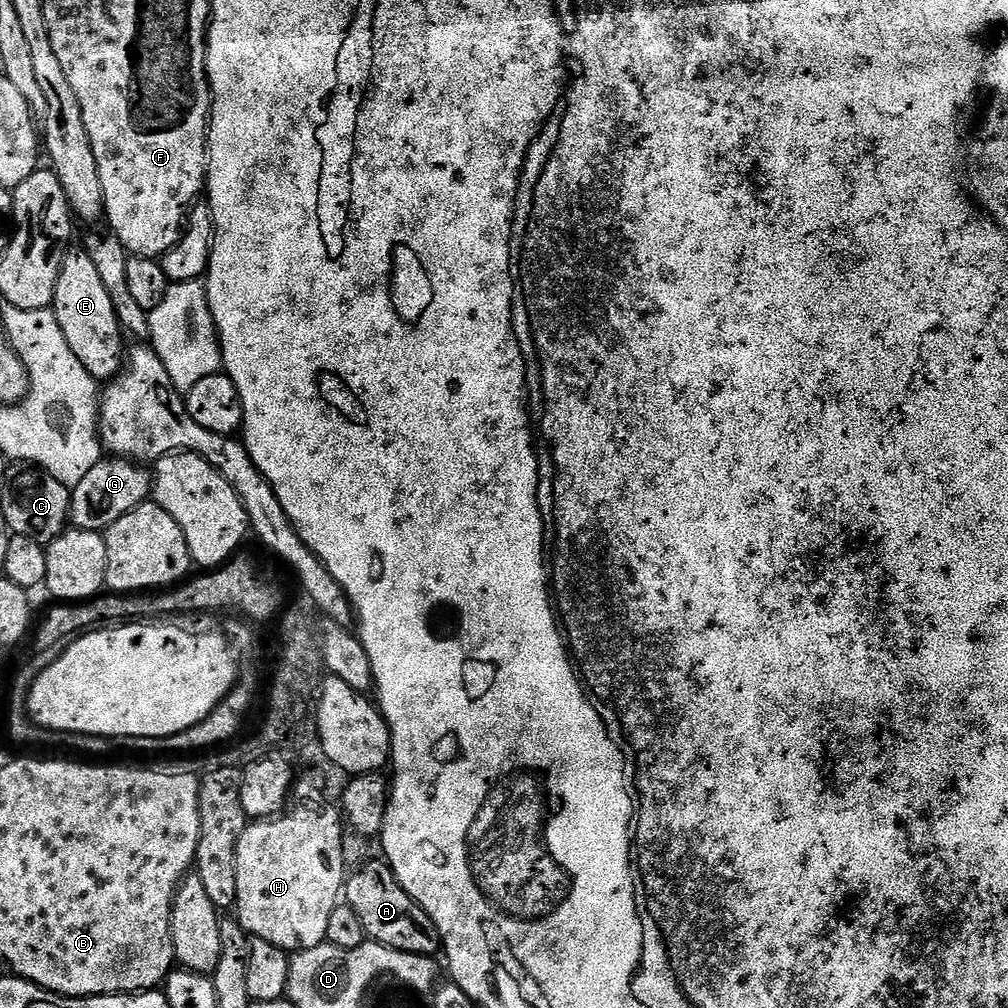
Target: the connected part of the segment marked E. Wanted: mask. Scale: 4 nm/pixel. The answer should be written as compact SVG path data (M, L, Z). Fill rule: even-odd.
M69 250L64 255L51 310L58 318L58 326L62 326L62 334L66 334L66 342L70 342L70 350L74 350L78 362L86 366L97 382L108 382L120 375L126 364L126 336L118 322L118 314L114 314L110 293L87 250Z

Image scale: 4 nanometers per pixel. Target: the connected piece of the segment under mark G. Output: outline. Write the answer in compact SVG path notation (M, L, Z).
M101 458L98 466L72 489L72 505L68 515L71 527L103 533L122 514L130 514L152 495L152 472L143 463L123 458Z

